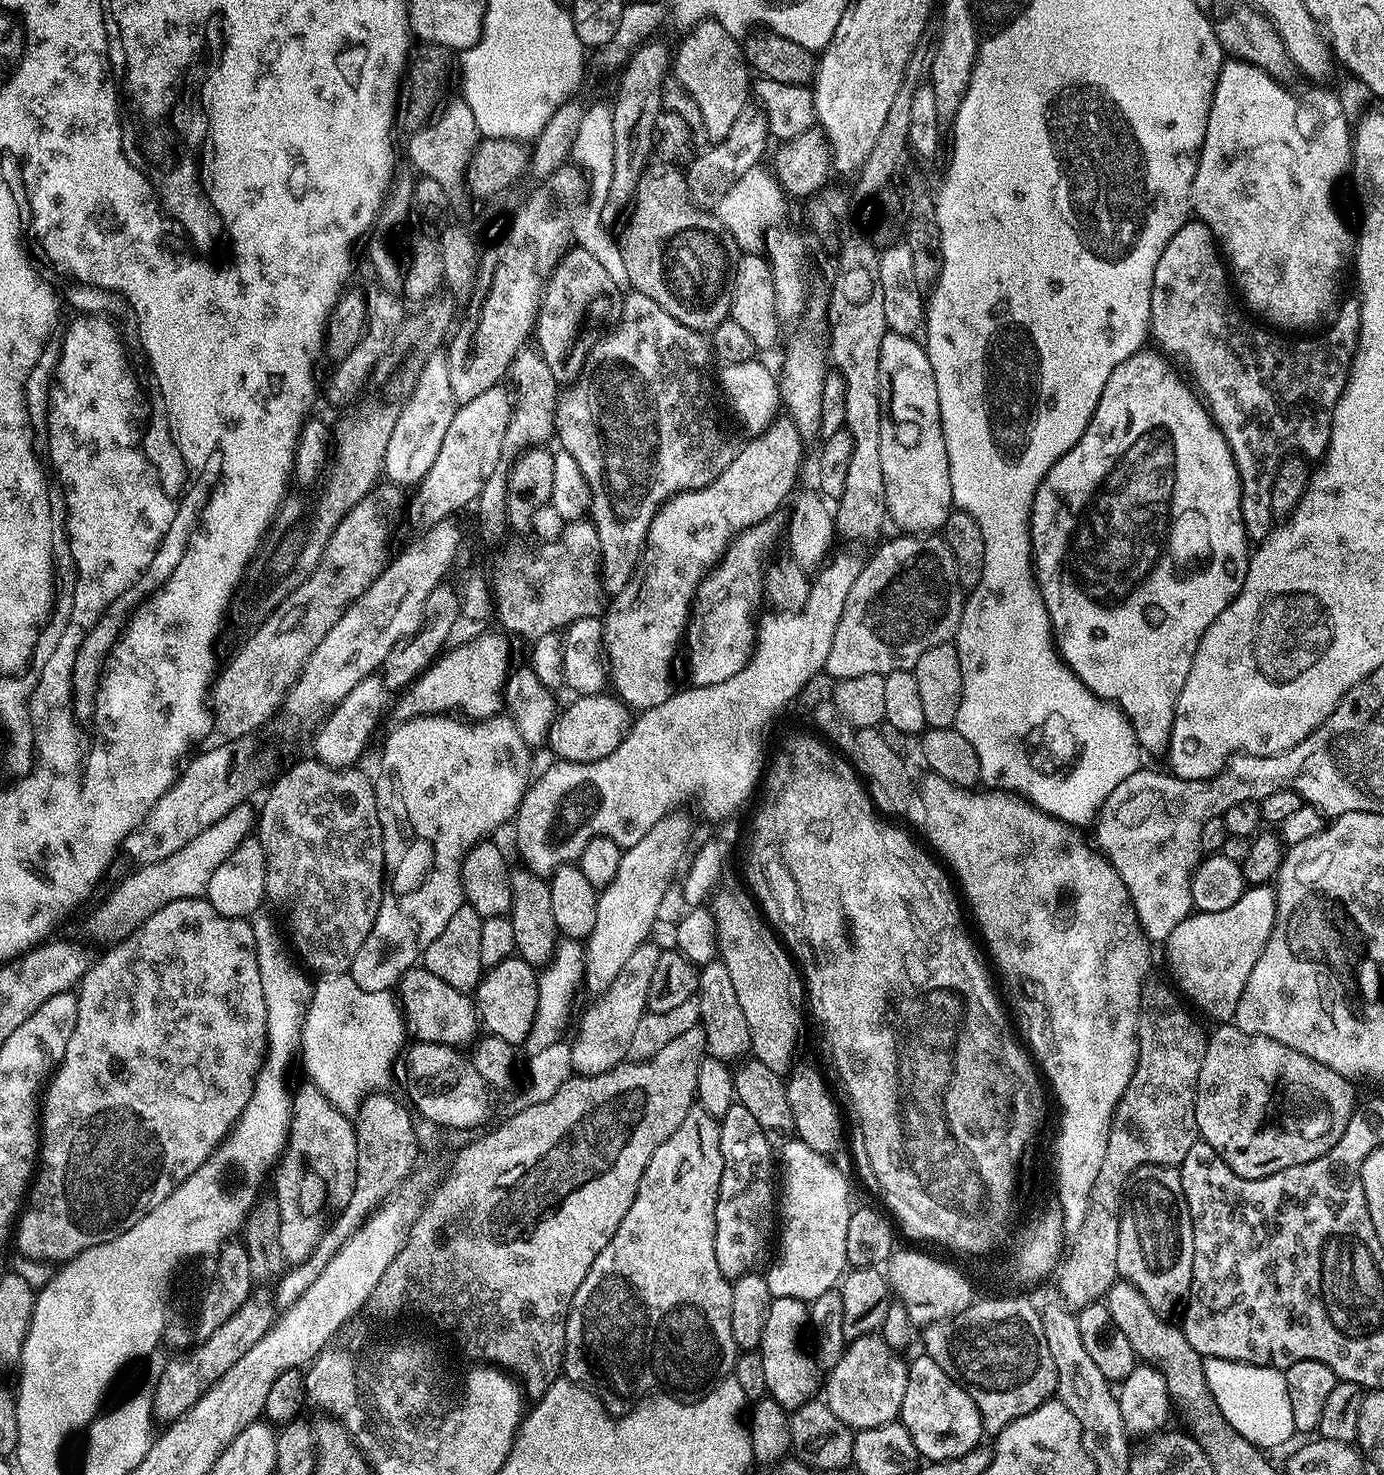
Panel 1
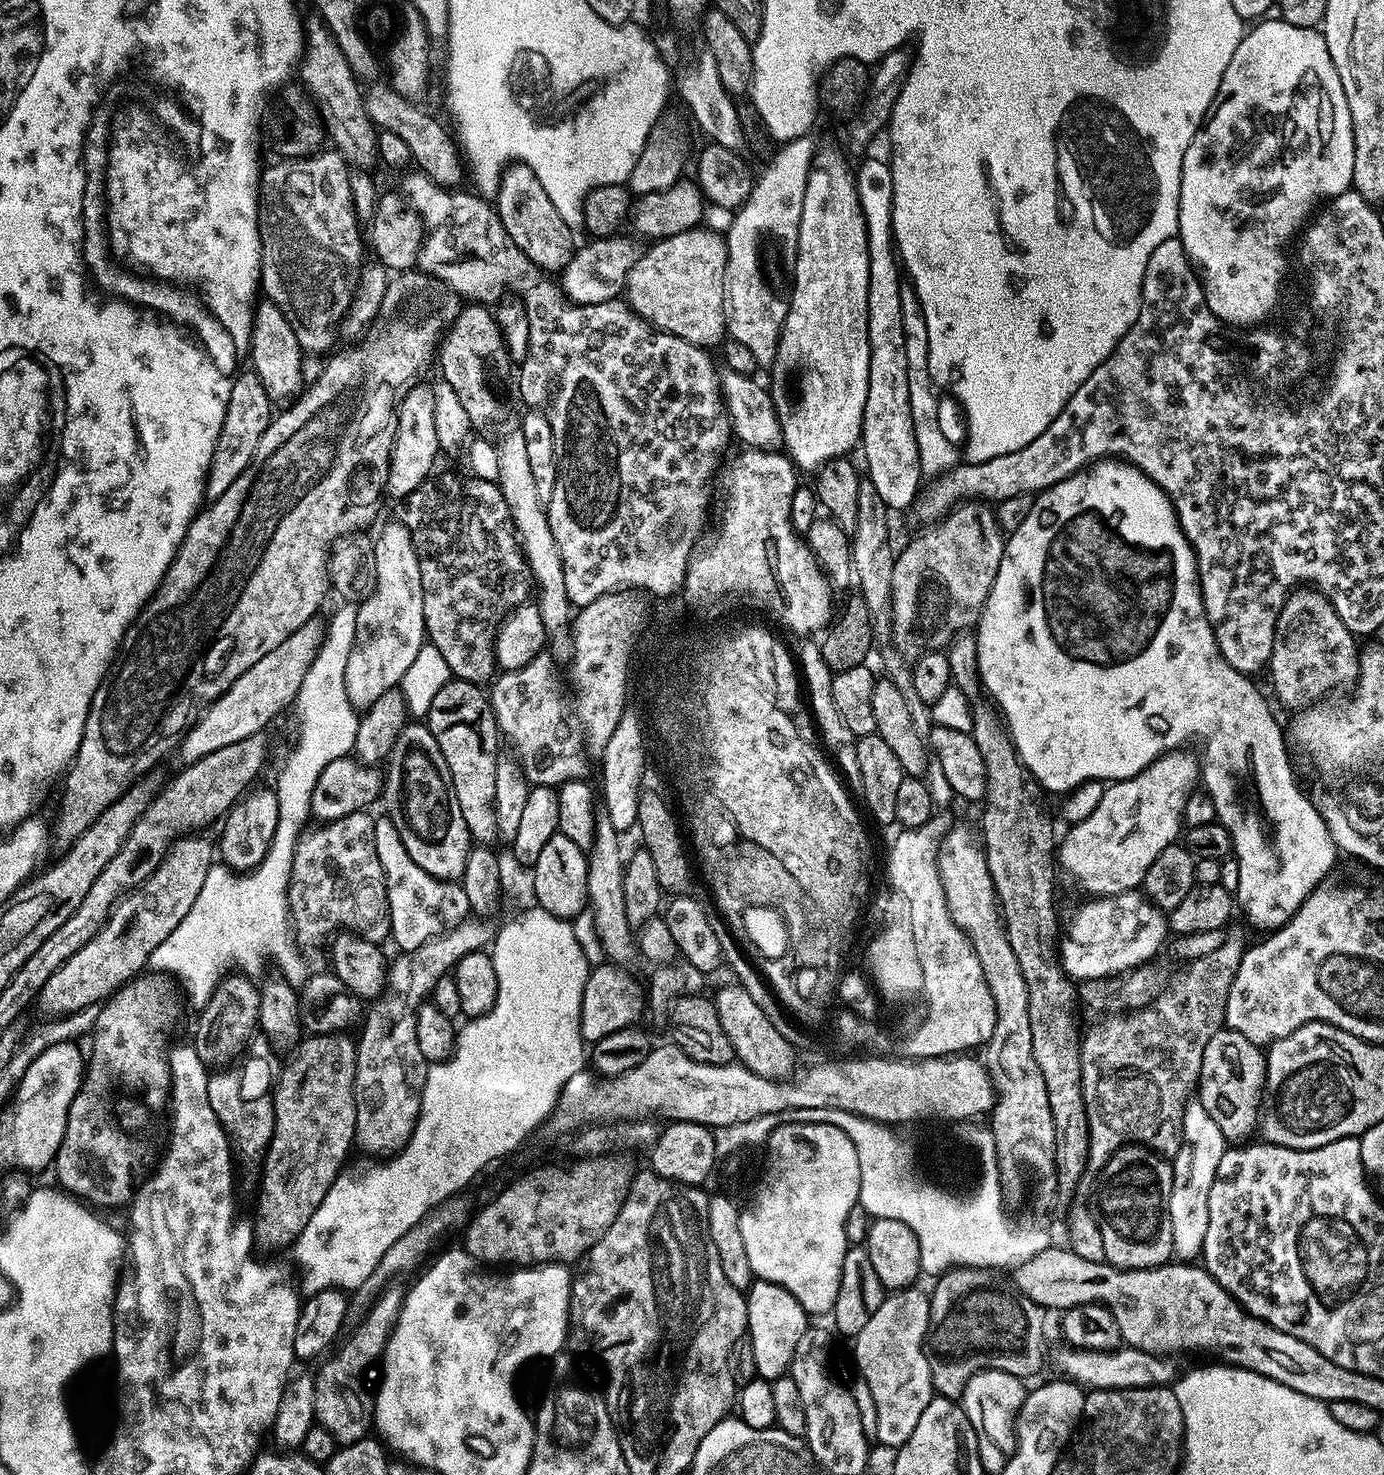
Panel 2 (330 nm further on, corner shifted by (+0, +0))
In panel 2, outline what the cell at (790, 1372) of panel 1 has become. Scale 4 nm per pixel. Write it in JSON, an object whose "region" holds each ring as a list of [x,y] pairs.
{"region":[[[757,1279],[752,1287],[747,1289],[746,1299],[748,1301],[746,1344],[752,1347],[755,1375],[769,1382],[777,1380],[779,1376],[789,1375],[798,1338],[802,1338],[802,1334],[810,1327],[809,1313],[805,1312],[804,1307],[796,1301],[794,1294],[769,1280]]]}

